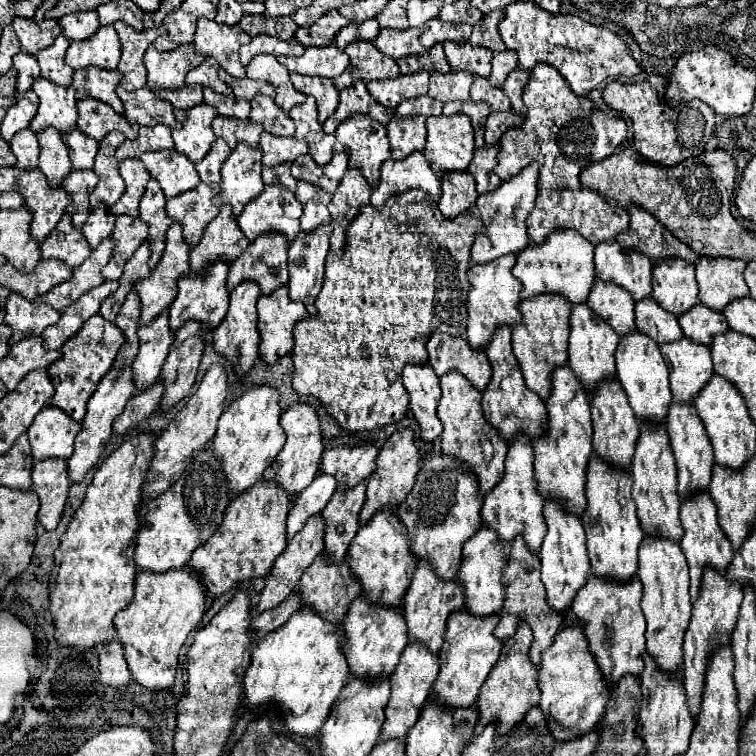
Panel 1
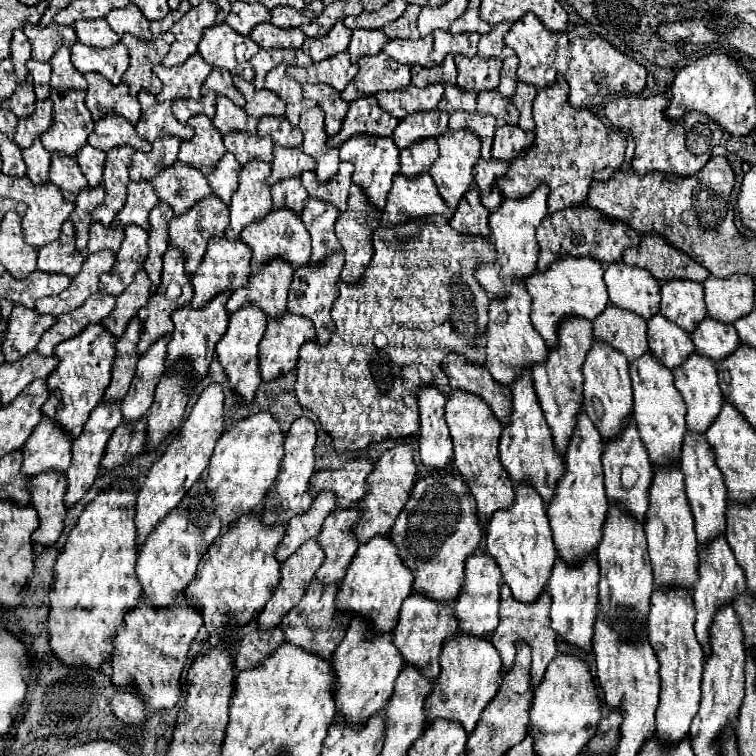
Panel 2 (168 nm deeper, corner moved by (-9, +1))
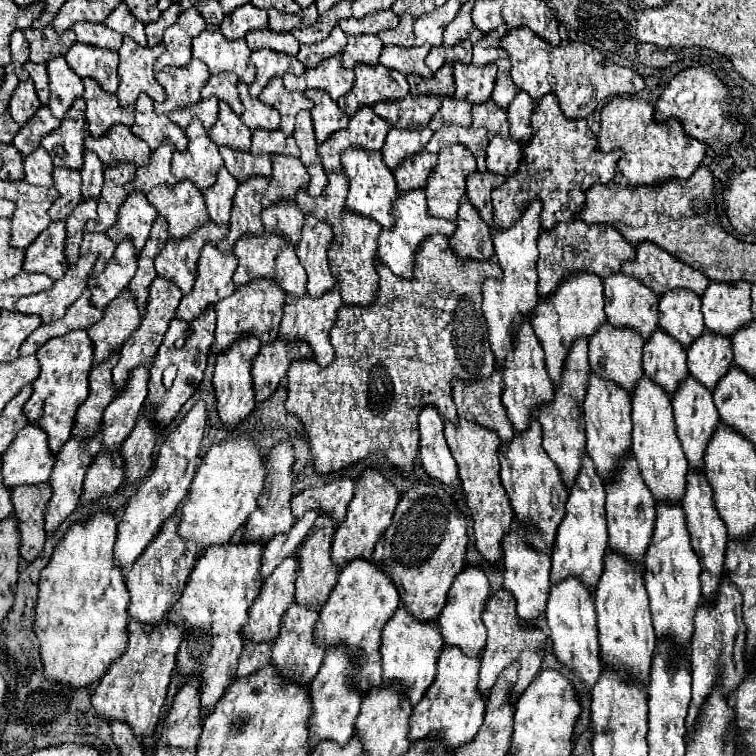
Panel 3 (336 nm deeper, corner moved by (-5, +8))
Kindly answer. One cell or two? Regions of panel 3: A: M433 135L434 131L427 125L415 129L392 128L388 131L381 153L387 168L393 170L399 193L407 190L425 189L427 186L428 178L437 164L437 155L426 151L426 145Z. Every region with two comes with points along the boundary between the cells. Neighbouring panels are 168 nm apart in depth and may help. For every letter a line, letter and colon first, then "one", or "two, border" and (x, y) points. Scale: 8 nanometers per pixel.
A: two, border (425, 149), (421, 149), (414, 155), (407, 156), (394, 170)

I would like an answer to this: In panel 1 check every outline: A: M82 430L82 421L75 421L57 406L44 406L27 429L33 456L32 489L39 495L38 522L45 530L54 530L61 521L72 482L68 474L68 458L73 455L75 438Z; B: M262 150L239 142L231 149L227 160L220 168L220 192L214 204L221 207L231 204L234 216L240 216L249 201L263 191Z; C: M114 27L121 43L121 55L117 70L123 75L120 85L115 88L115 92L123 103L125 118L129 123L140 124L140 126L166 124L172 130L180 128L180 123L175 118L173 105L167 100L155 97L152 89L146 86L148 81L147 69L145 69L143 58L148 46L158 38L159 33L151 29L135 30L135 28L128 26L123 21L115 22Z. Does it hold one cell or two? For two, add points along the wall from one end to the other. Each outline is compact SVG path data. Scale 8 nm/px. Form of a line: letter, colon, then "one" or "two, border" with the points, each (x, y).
A: two, border (67, 459), (55, 456), (34, 461)
B: one
C: two, border (119, 85), (128, 91), (145, 86)

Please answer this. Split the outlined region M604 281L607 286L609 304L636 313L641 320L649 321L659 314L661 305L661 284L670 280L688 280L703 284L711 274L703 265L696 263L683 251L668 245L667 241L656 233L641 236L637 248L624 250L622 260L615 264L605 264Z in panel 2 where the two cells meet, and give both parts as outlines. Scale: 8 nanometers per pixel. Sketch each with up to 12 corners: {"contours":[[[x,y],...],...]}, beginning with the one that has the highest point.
{"contours":[[[656,233],[624,250],[626,266],[661,283],[711,276]],[[622,260],[605,264],[609,304],[649,321],[661,282]]]}

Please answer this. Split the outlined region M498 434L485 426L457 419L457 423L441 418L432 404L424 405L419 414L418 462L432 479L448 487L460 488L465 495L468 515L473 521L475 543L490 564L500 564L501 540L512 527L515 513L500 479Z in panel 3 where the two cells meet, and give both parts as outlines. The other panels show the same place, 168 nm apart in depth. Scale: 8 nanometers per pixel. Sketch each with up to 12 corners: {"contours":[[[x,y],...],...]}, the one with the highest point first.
{"contours":[[[432,404],[419,414],[418,454],[428,476],[460,488],[443,418]],[[443,421],[476,546],[500,564],[515,520],[500,479],[500,437]]]}

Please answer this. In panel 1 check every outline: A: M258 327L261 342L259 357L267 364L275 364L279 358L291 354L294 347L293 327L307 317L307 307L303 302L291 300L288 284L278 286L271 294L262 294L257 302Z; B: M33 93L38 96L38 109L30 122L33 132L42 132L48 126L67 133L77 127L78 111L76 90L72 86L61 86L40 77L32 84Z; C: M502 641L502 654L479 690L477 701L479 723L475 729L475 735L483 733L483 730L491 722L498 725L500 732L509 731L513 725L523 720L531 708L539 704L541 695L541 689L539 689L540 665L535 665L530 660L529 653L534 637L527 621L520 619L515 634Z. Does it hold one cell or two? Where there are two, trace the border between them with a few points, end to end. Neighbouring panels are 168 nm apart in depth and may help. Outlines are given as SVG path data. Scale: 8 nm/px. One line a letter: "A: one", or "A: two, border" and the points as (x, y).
A: one
B: one
C: one

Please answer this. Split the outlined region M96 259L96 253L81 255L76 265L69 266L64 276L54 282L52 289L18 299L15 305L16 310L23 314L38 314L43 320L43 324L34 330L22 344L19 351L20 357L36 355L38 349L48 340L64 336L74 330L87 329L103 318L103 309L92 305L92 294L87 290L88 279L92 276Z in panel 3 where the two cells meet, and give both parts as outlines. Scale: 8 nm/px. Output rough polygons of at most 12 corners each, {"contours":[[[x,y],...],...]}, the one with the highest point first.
{"contours":[[[96,253],[81,255],[52,289],[15,309],[43,323],[64,317],[87,289]],[[87,289],[64,317],[43,323],[22,344],[20,357],[68,332],[103,318]]]}

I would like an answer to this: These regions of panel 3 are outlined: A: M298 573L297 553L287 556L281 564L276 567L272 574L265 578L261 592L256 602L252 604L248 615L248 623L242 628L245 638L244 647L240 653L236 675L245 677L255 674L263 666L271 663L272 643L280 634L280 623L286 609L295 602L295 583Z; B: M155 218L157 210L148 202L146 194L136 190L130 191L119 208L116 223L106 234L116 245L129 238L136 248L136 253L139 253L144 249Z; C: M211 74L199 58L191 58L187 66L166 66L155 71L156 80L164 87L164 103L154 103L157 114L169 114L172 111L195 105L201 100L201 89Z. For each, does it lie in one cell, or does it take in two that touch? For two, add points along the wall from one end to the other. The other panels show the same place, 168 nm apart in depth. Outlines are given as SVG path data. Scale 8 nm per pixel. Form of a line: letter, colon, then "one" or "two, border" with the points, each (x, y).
A: two, border (245, 640), (252, 639), (254, 641), (269, 641), (271, 643)
B: one
C: one

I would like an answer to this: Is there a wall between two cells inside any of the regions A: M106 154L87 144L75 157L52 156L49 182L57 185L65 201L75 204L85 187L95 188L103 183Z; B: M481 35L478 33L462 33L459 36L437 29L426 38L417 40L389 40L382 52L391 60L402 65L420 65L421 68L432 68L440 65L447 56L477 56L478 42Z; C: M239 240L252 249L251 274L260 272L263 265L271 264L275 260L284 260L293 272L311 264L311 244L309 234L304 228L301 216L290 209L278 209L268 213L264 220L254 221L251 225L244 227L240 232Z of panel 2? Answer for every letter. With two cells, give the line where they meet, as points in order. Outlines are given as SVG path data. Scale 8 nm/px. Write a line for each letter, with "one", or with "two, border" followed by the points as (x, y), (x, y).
A: two, border (75, 157), (75, 161), (89, 185)
B: two, border (432, 35), (430, 56), (435, 63)
C: one

